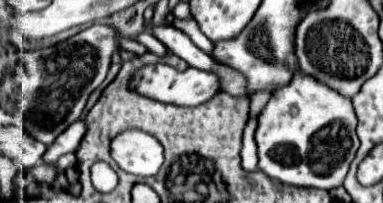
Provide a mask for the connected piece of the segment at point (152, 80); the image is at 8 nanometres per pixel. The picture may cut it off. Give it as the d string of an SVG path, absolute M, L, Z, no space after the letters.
M170 65L144 67L134 75L132 87L158 101L178 105L198 105L220 91L220 83L214 73L206 73L196 67L188 67L178 73Z

